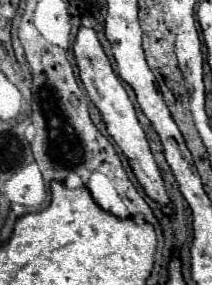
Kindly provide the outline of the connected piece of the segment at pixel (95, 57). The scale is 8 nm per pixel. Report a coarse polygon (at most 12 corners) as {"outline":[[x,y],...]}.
{"outline":[[79,28],[79,78],[147,196],[171,214],[159,168],[93,28]]}

